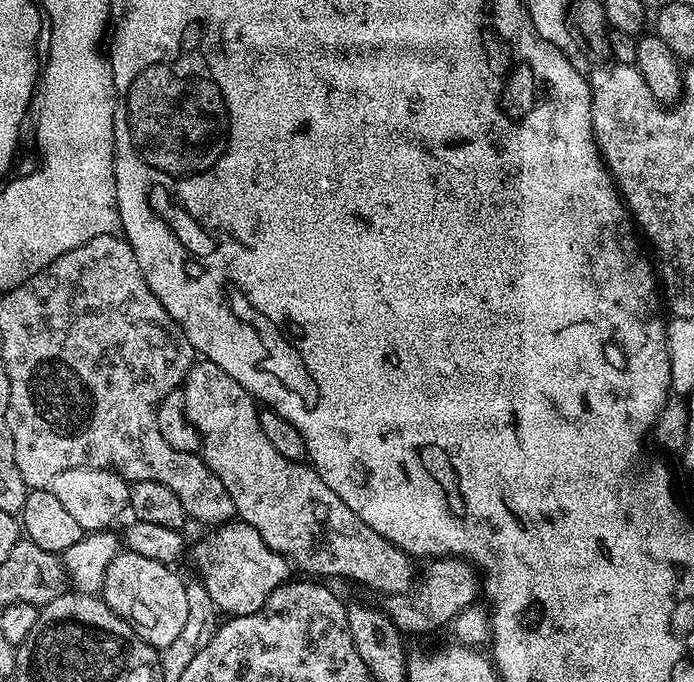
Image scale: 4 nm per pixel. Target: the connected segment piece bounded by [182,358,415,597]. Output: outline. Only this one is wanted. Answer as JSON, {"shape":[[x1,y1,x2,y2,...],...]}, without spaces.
{"shape":[[200,358,193,363,188,376,182,385,186,398,186,414,190,422,200,431,200,443,204,461,222,478,222,486,230,494,236,507,236,516,243,523,254,526,258,534,262,534,262,542,270,546,278,554,287,556,293,565,301,568,301,573,312,578,328,578,324,576,340,576,348,580,357,580,368,588,384,592,385,597,403,592,411,592,414,587,413,559,407,552,394,546,382,534,371,529,362,518,351,510,326,482,307,463,295,464,290,458,282,458,278,450,274,450,270,438,262,430,260,421,261,409,251,394,222,366,214,366,214,362]]}

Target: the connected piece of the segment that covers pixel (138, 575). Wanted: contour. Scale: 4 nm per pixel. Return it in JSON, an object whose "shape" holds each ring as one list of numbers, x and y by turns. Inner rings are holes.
{"shape":[[122,550,106,572,102,598,114,614,129,621,136,633,157,650,168,648,182,634,182,626,186,626,186,583,176,570,154,562,154,558]]}

